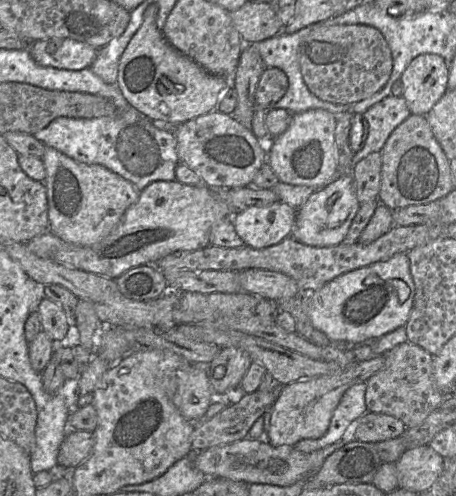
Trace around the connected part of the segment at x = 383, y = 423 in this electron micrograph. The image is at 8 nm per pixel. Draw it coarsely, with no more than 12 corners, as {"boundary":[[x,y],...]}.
{"boundary":[[366,412],[349,436],[378,443],[403,435],[405,424]]}

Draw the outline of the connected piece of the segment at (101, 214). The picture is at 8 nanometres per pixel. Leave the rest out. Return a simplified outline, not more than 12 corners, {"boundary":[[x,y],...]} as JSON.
{"boundary":[[52,147],[40,158],[50,231],[100,242],[137,200],[134,185]]}

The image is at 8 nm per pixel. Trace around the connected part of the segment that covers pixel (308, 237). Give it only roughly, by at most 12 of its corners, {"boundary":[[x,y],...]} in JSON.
{"boundary":[[351,173],[315,190],[290,237],[343,243],[361,207]]}

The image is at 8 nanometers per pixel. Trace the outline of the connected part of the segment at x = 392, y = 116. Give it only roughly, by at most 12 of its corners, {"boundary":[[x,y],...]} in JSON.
{"boundary":[[390,95],[363,116],[369,124],[365,146],[353,166],[381,152],[411,112],[404,97]]}

